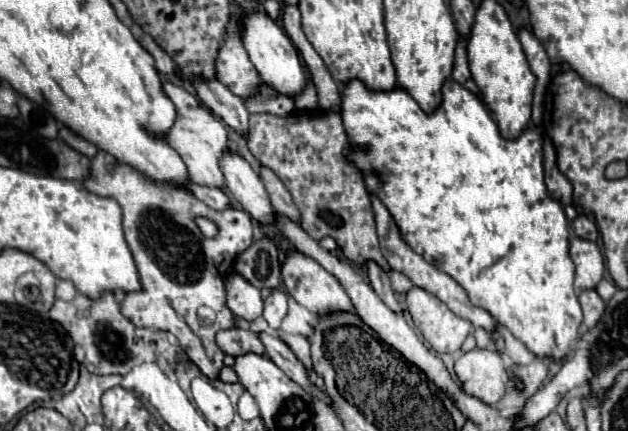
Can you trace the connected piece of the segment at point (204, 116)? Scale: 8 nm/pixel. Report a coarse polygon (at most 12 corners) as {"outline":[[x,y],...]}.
{"outline":[[163,84],[177,120],[163,136],[189,180],[223,188],[225,124],[187,88]]}

